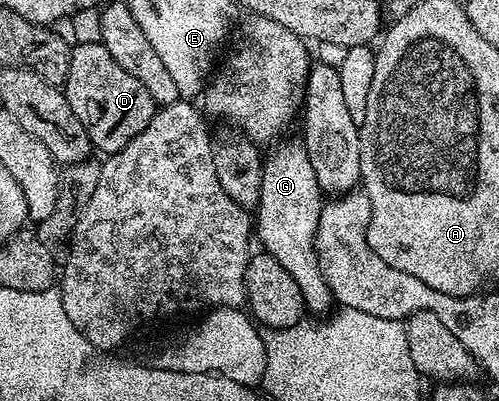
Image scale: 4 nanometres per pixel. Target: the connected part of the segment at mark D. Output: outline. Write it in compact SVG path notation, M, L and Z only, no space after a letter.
M100 42L78 43L73 48L71 70L67 70L63 91L75 118L83 122L83 130L87 130L94 149L101 154L123 150L131 138L148 126L159 107L147 94L147 86L139 78L131 78Z

